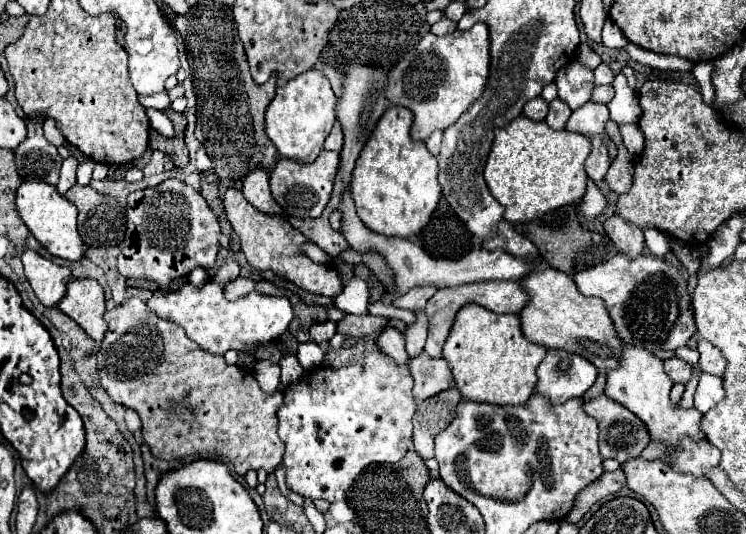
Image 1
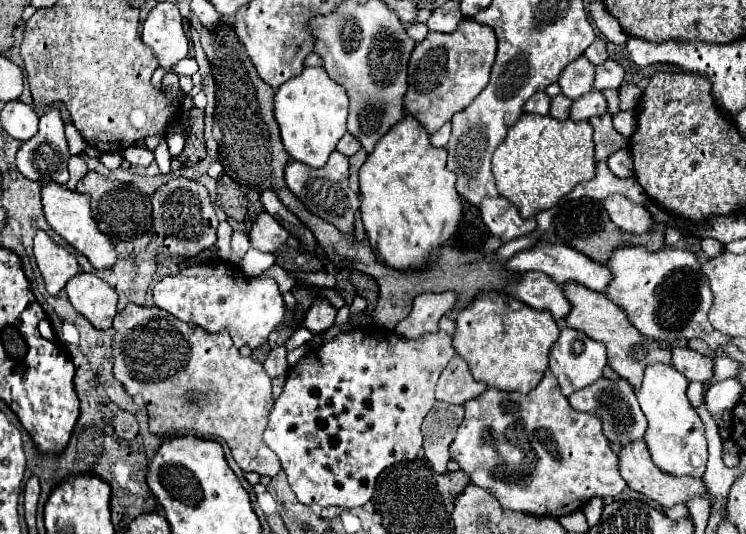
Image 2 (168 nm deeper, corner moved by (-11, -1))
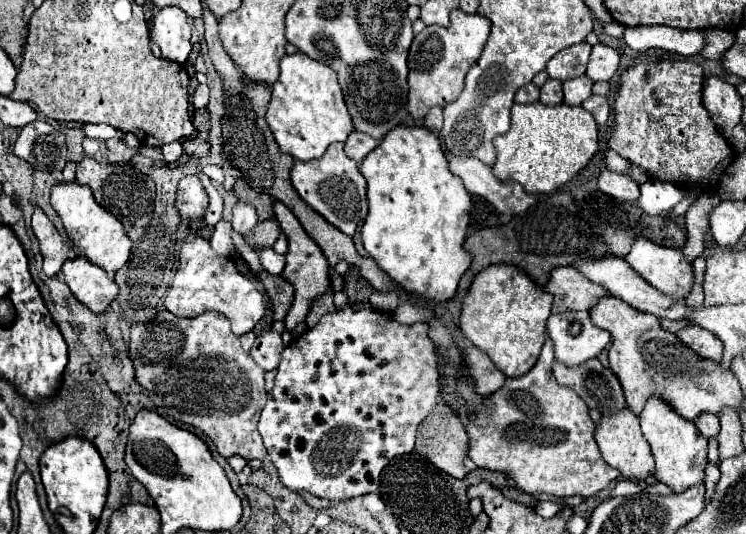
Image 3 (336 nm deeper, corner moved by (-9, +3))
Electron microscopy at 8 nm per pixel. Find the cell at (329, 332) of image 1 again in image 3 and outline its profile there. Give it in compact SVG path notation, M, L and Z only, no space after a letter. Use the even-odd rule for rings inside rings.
M274 202L274 212L276 212L276 220L282 228L282 232L286 234L288 238L288 254L286 254L286 268L282 272L282 276L294 286L296 290L296 298L294 298L294 304L290 308L290 312L286 314L284 318L284 326L286 330L292 330L298 322L304 322L306 320L306 314L312 306L312 302L330 288L330 278L328 278L328 262L326 258L322 256L322 250L316 246L316 242L304 232L302 224L298 222L298 218L282 204L282 202Z

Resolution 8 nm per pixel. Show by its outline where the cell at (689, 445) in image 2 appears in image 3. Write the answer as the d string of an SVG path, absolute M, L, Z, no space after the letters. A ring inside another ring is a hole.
M650 398L640 414L640 424L654 456L654 476L658 482L666 484L674 492L682 492L688 486L703 483L708 463L708 440L698 434L698 428L692 422L676 414L670 406L666 406L664 400Z

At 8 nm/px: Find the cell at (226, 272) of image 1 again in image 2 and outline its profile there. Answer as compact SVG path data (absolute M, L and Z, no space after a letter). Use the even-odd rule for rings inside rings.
M236 230L232 234L232 254L230 254L230 260L232 260L232 266L238 266L240 260L244 258L244 254L248 252L250 244L248 244L248 234Z

